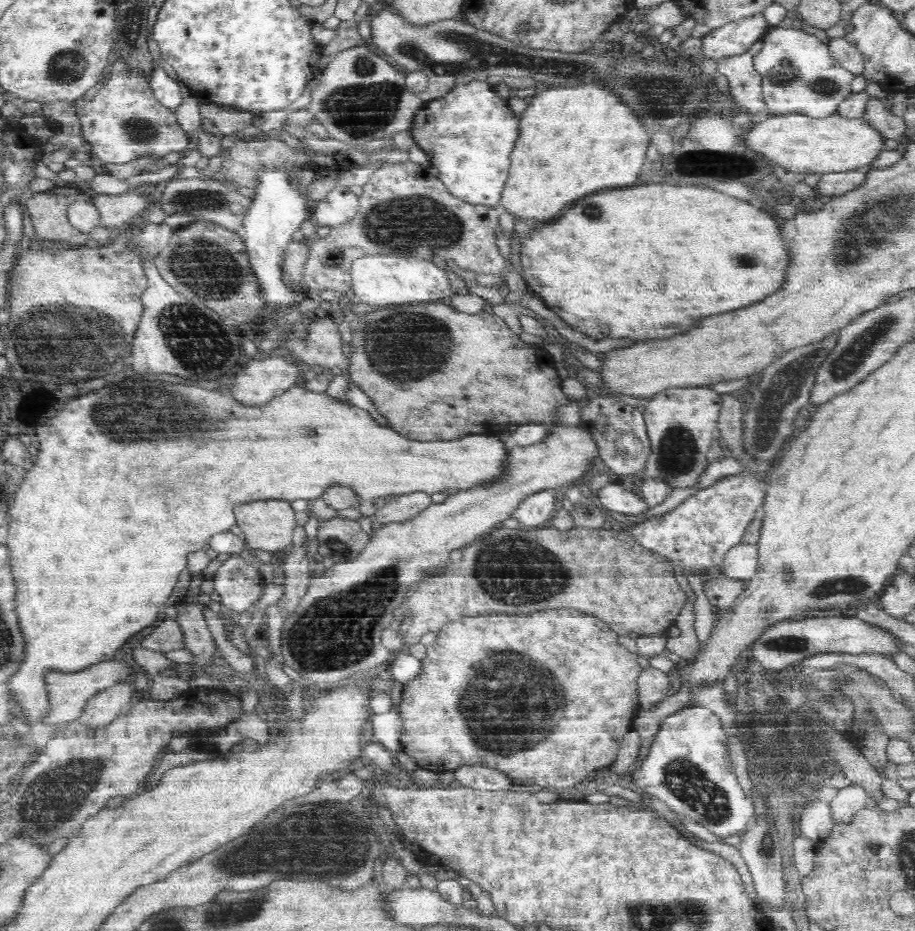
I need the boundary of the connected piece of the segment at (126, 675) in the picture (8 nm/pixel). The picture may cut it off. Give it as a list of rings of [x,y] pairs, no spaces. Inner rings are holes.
[[[104,660],[81,669],[73,673],[58,673],[50,671],[47,678],[49,699],[51,702],[50,714],[41,720],[43,724],[64,724],[66,725],[70,720],[77,719],[84,706],[89,703],[89,700],[96,696],[101,690],[109,689],[114,685],[124,683],[133,675],[134,666],[128,664],[124,660]]]

